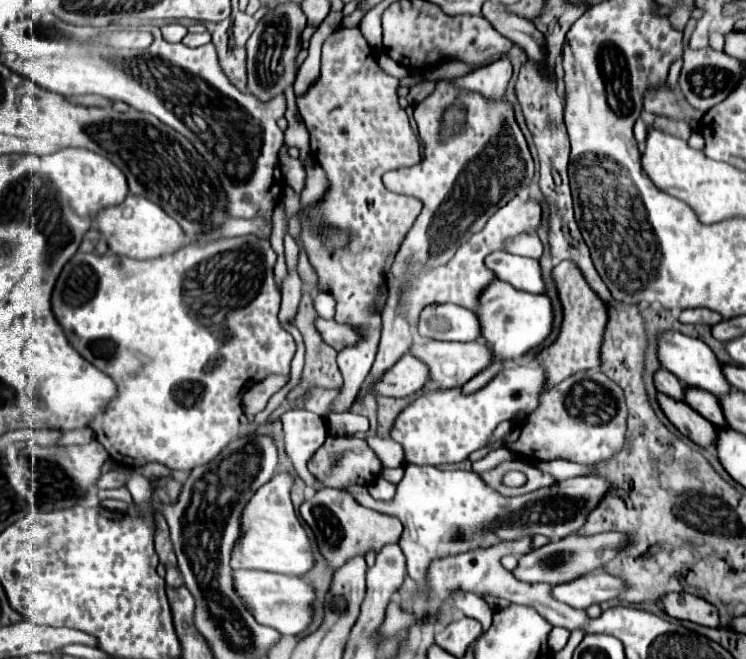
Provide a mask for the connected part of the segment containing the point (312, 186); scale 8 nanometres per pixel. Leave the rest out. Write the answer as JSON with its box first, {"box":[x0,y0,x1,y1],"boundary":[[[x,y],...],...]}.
{"box":[301,157,327,206],"boundary":[[[313,157],[305,160],[305,188],[301,192],[301,206],[309,206],[315,204],[317,200],[321,200],[321,196],[325,194],[327,188],[327,180],[325,180],[325,172],[323,168],[315,162]]]}

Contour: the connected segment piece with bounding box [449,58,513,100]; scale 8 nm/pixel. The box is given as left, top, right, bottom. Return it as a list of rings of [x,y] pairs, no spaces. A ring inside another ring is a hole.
[[[501,58],[491,66],[485,66],[477,72],[469,72],[461,78],[453,78],[449,82],[457,88],[479,92],[487,100],[501,100],[505,96],[505,88],[511,78],[511,72],[513,70],[509,58]]]

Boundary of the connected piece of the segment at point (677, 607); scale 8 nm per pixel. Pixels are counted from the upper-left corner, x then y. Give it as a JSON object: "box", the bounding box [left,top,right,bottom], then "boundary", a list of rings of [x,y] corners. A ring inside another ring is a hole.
{"box":[661,592,719,626],"boundary":[[[669,592],[661,596],[661,604],[667,616],[677,618],[677,620],[689,620],[701,626],[719,626],[719,614],[717,608],[711,608],[709,602],[693,596],[693,594],[685,594],[685,592]]]}

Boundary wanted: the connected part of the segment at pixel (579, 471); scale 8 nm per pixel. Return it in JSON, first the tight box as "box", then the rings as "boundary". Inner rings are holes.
{"box":[535,460,589,480],"boundary":[[[553,460],[553,462],[537,462],[535,468],[539,468],[545,474],[551,474],[555,480],[565,480],[565,478],[587,474],[589,466],[581,466],[581,464],[573,464],[565,460]]]}

